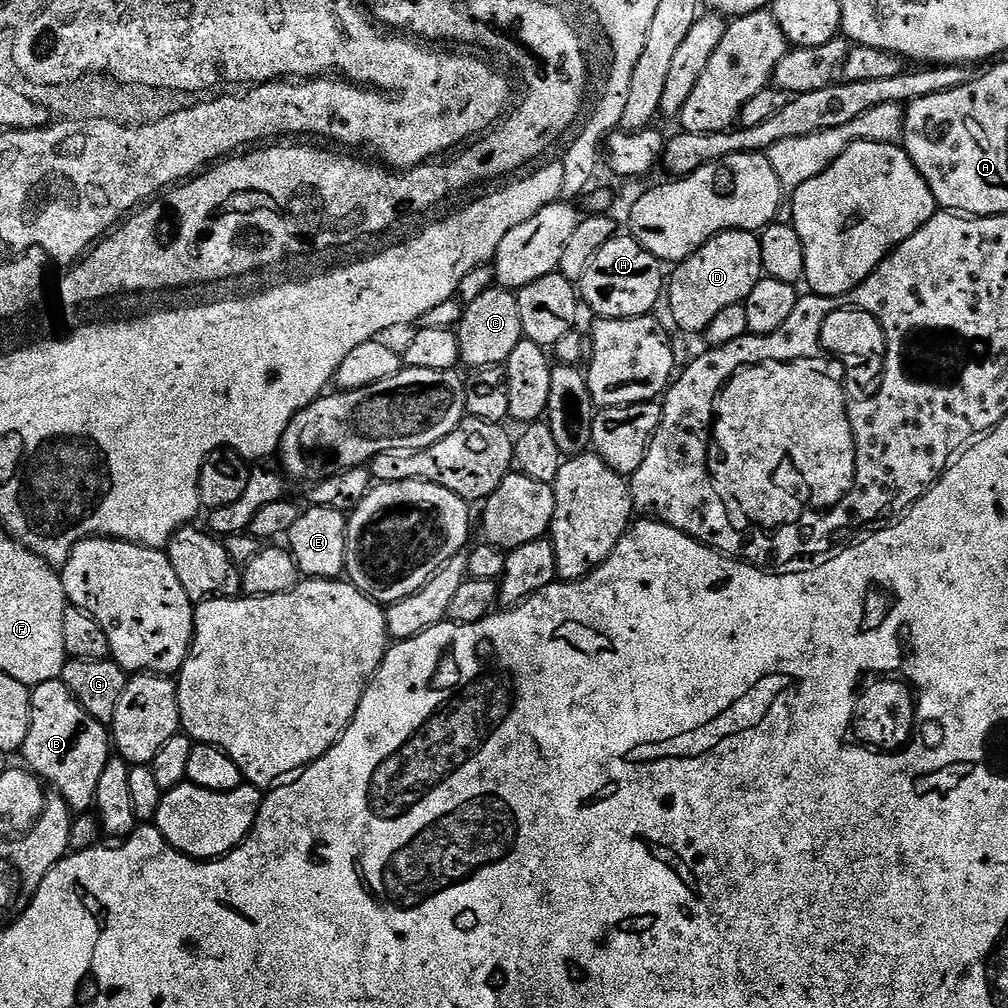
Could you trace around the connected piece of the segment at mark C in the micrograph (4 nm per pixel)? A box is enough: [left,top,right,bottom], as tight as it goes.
[458,286,525,369]

